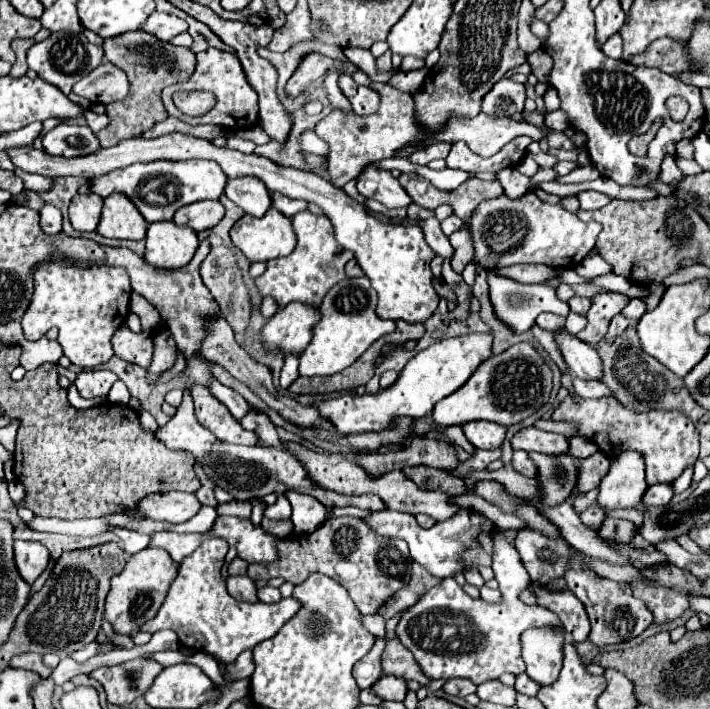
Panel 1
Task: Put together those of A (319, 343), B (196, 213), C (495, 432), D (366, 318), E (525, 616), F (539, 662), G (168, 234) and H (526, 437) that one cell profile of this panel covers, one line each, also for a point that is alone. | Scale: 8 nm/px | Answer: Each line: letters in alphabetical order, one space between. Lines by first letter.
A D
B
C
E
F
G
H

